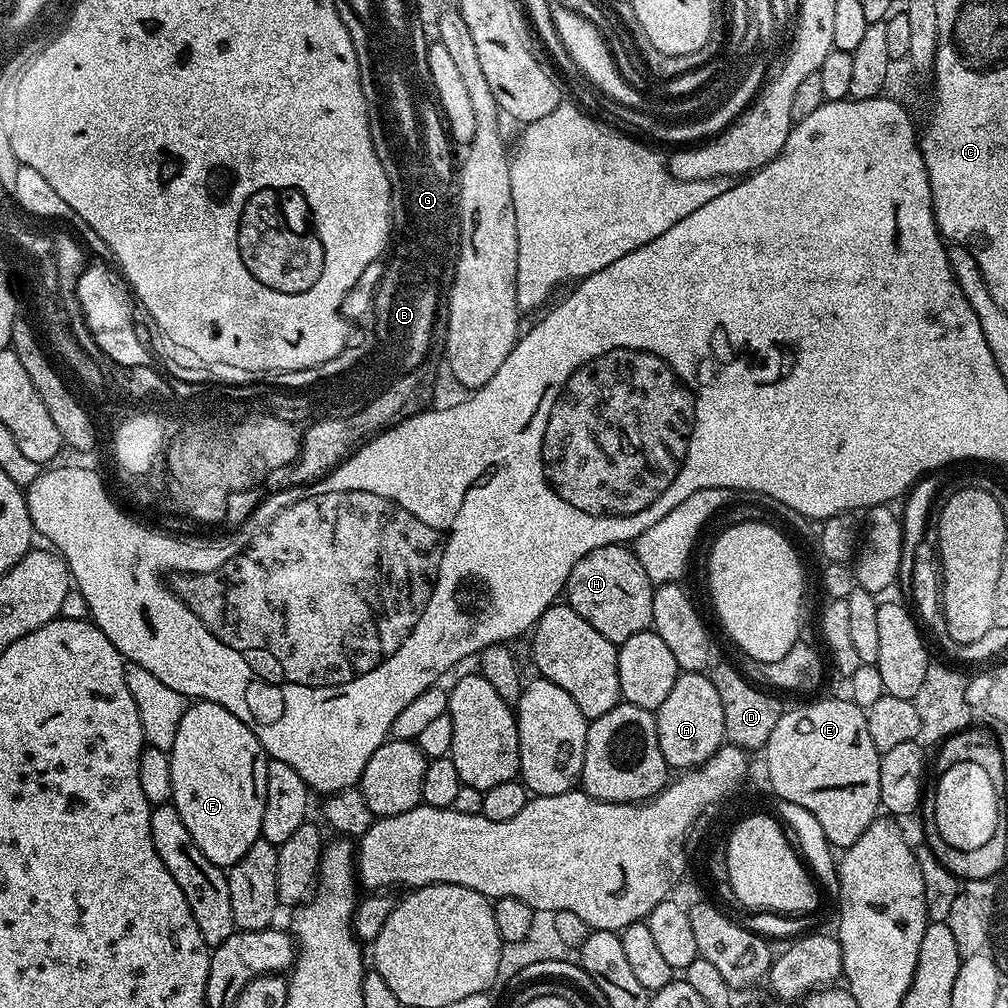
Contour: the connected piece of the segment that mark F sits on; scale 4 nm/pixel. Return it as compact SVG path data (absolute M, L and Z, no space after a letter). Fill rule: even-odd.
M209 700L192 702L185 707L182 722L178 726L174 738L174 746L170 749L170 778L172 779L170 802L176 807L178 814L182 814L182 823L186 825L186 830L190 830L190 838L194 838L194 842L198 842L198 850L202 850L202 854L206 854L206 858L210 858L210 862L214 862L219 868L227 870L233 864L237 864L246 854L246 850L250 850L250 846L254 846L254 842L261 839L262 810L266 810L266 774L268 773L269 759L268 753L258 742L258 738L254 738L251 730L242 722L238 722L238 718L234 718L234 714L230 714L230 710Z

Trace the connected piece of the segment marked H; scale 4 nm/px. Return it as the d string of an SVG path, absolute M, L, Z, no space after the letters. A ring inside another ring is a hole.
M611 544L586 554L586 558L570 570L566 603L586 618L602 638L619 646L626 642L626 638L634 638L634 634L652 628L653 591L653 582L646 570L642 570L642 562L638 562L635 551L623 544Z

